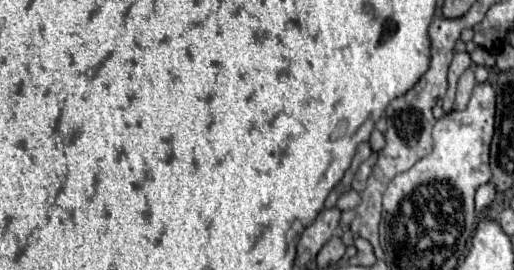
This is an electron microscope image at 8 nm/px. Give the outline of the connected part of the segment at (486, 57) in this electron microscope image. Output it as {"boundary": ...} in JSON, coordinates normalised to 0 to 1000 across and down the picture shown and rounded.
{"boundary":[[[926,174],[926,181],[914,196],[914,211],[922,219],[926,241],[946,241],[946,248],[953,248],[953,233],[965,233],[961,196],[949,189],[949,181],[942,181],[942,174]]]}

